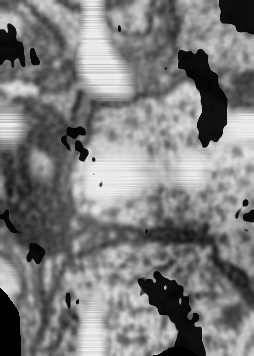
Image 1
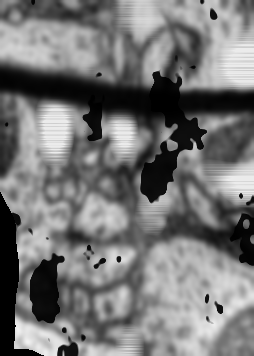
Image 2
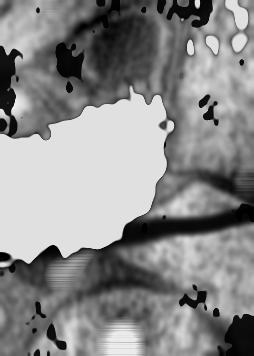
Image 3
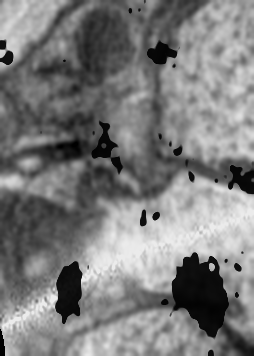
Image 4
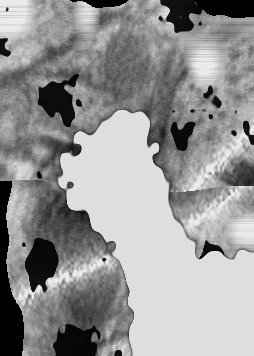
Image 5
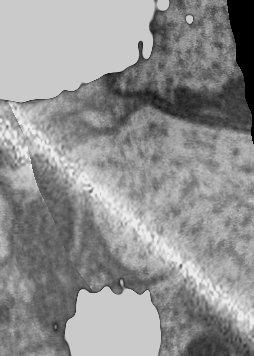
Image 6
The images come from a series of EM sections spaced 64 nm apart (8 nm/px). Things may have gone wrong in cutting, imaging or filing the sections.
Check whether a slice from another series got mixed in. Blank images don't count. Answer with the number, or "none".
2

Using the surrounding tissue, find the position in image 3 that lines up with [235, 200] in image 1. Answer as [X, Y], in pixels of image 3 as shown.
[232, 251]

